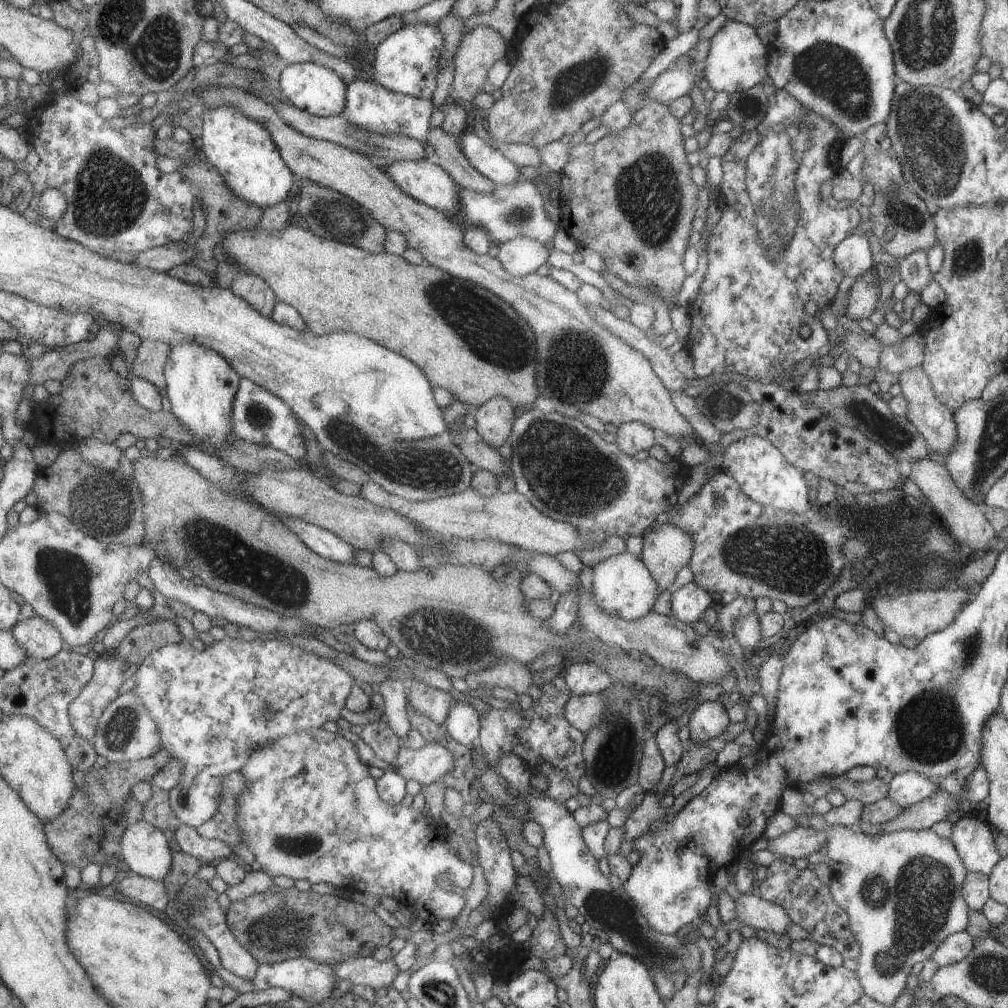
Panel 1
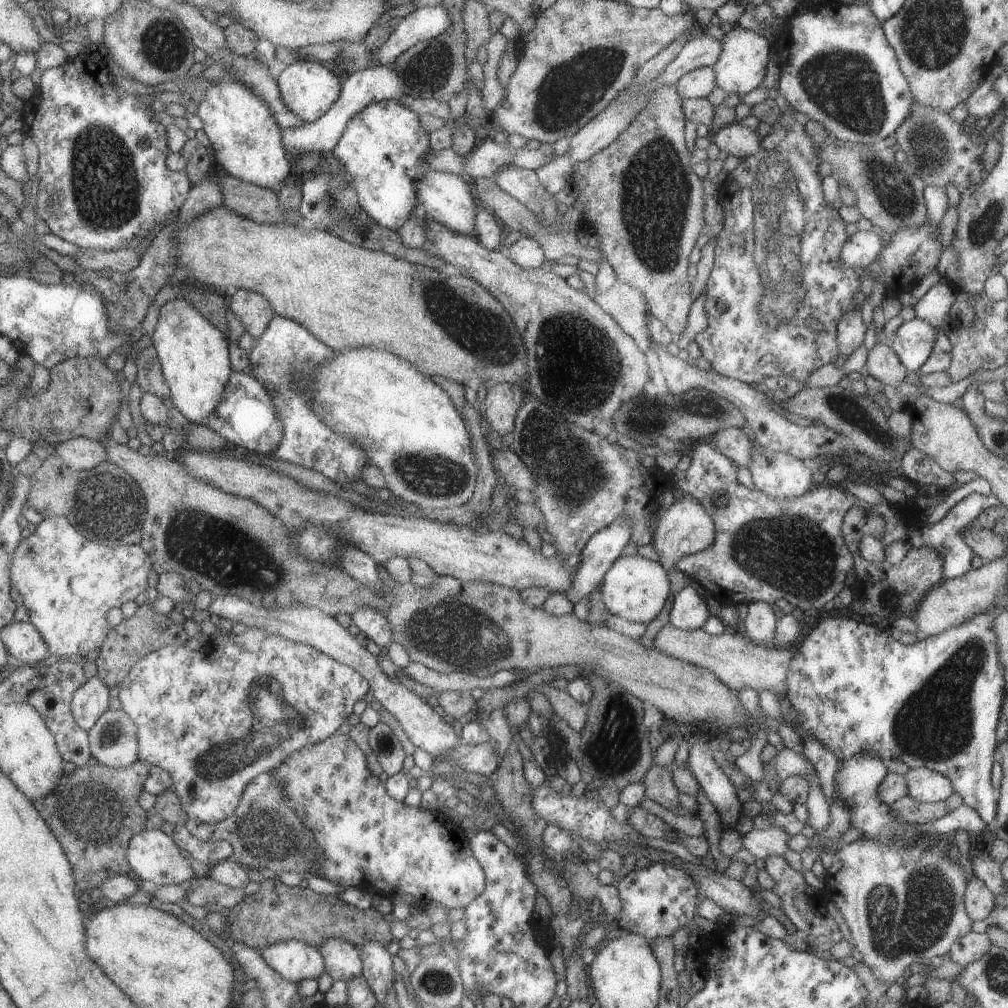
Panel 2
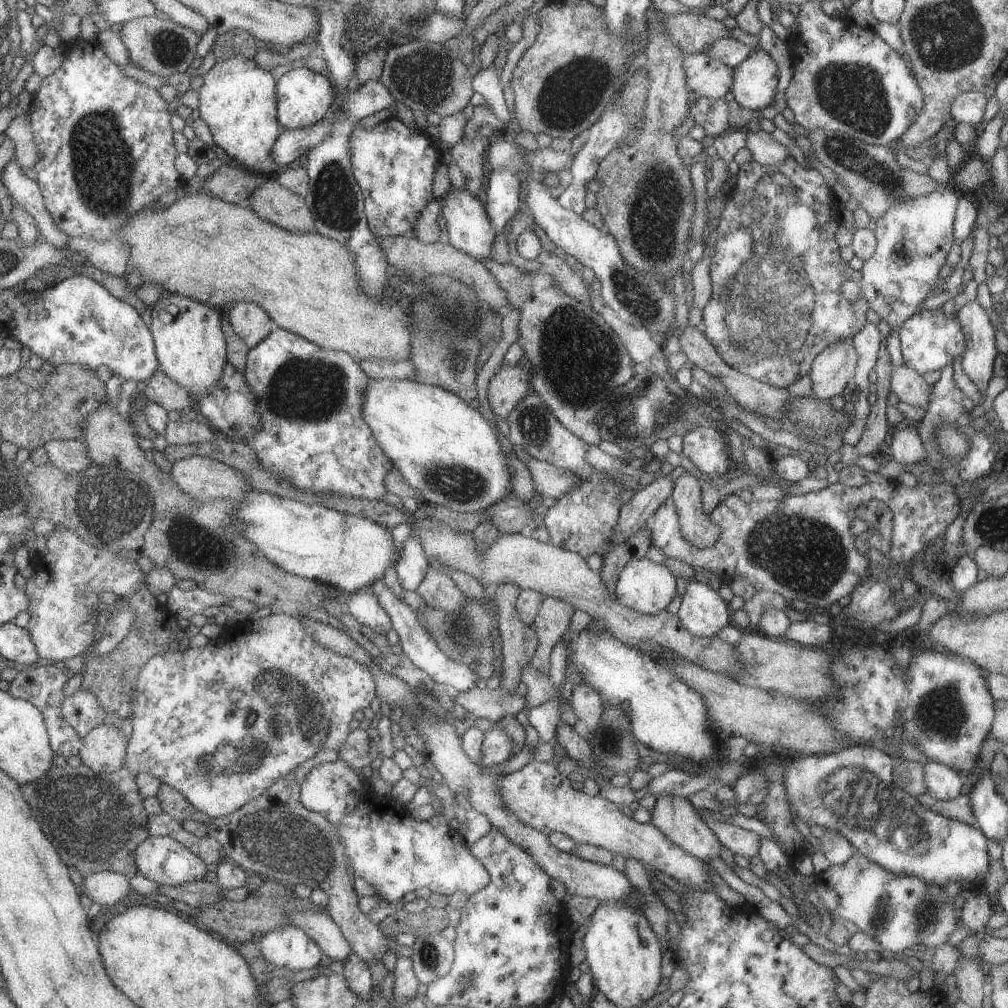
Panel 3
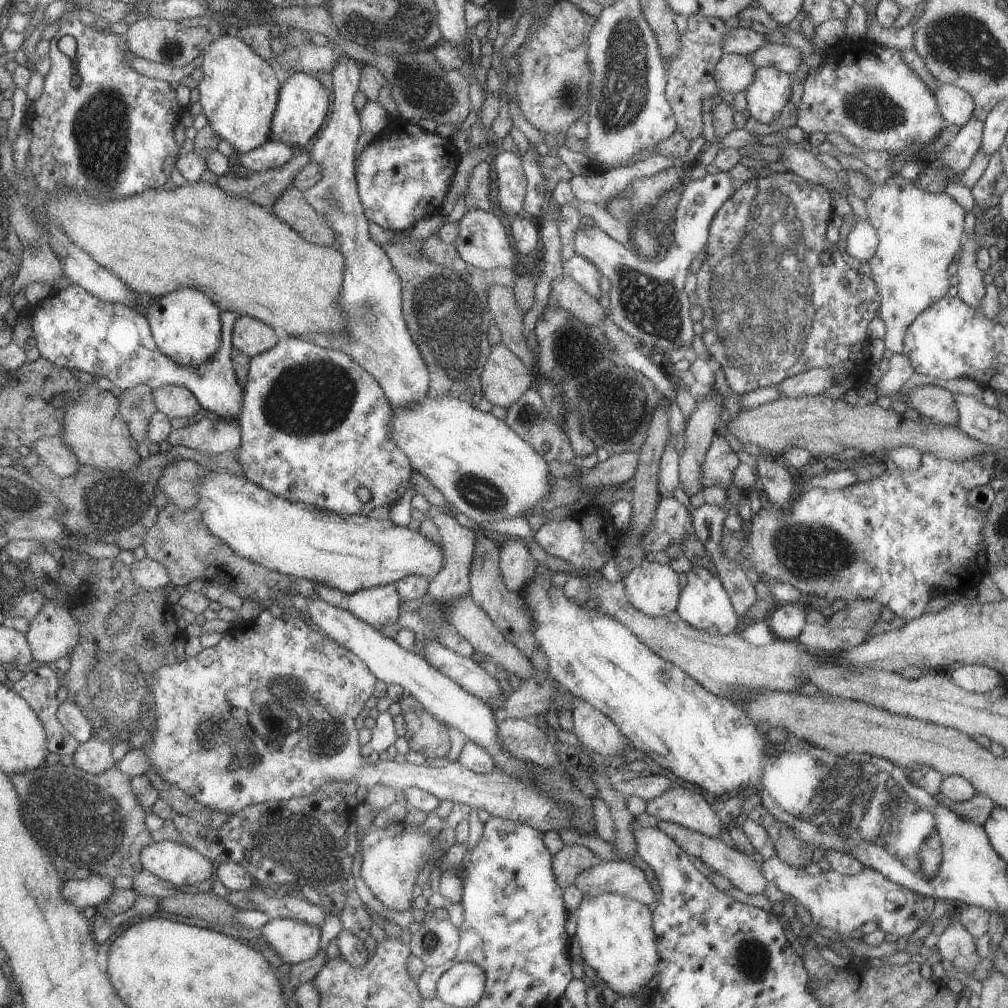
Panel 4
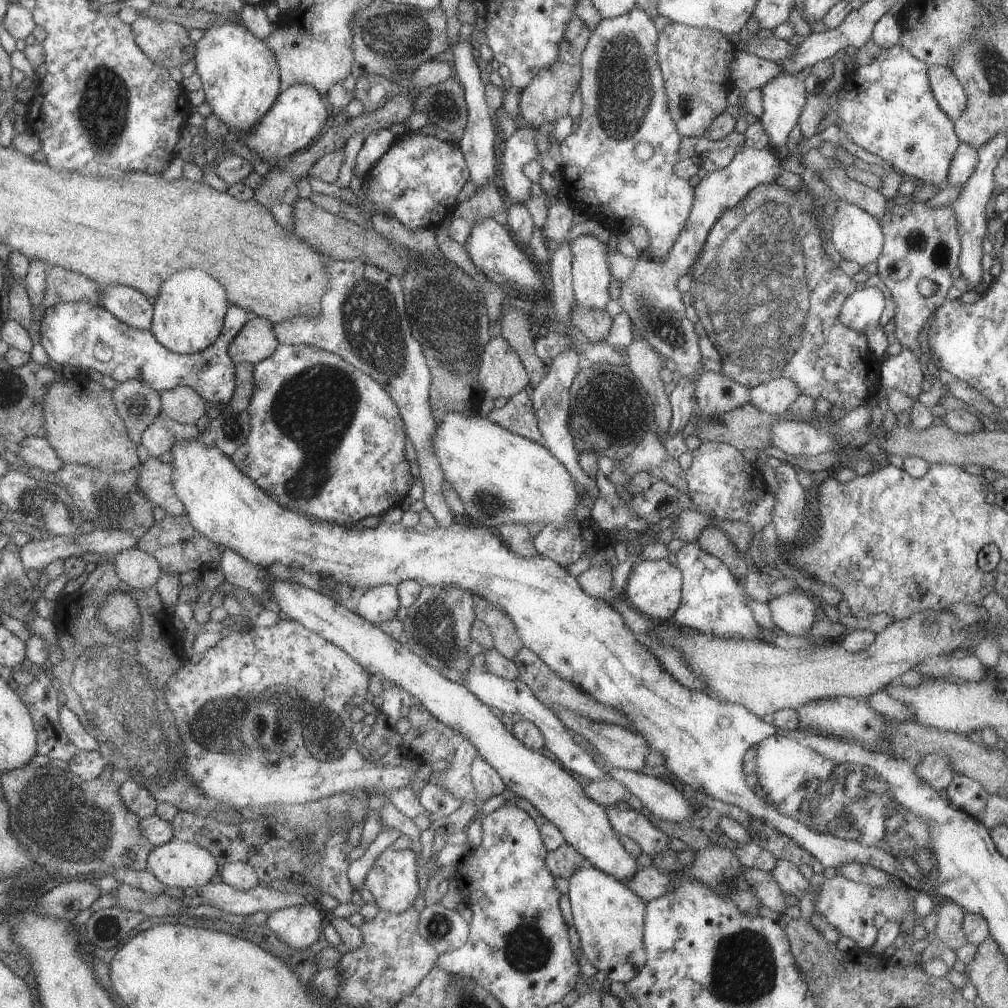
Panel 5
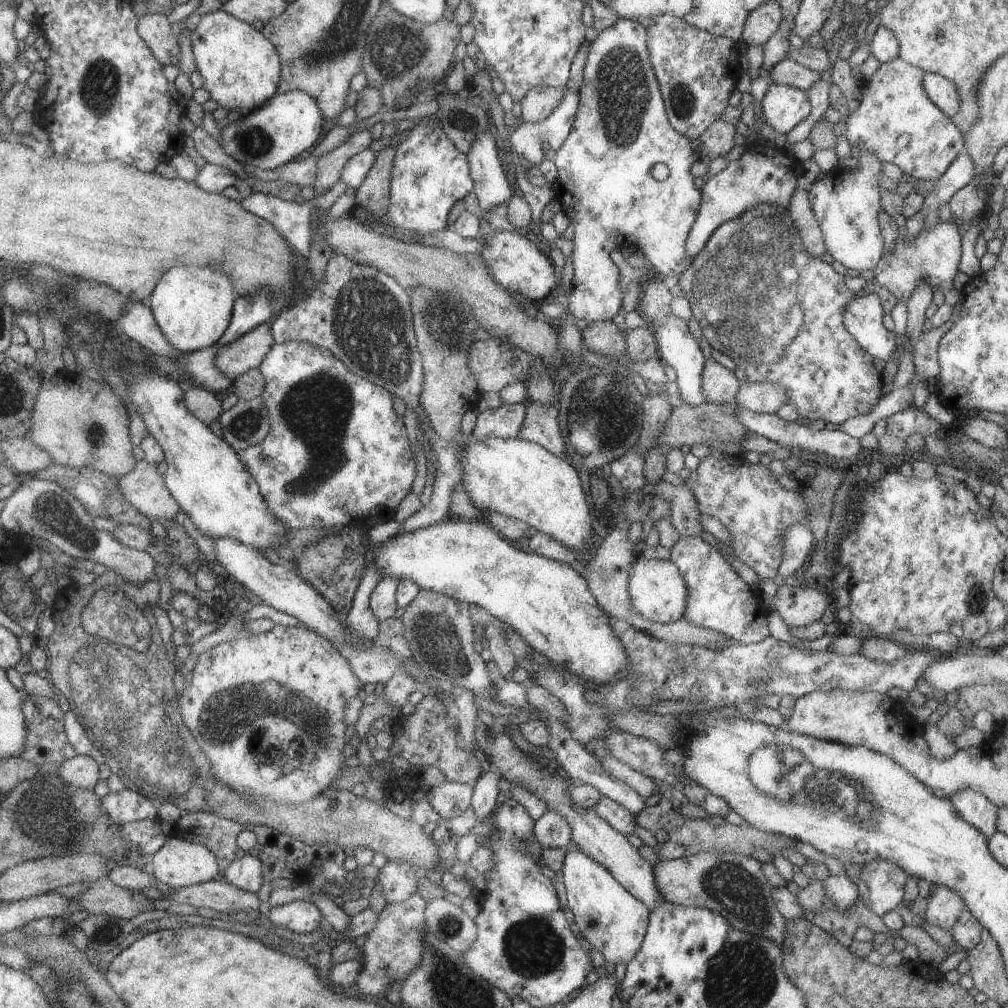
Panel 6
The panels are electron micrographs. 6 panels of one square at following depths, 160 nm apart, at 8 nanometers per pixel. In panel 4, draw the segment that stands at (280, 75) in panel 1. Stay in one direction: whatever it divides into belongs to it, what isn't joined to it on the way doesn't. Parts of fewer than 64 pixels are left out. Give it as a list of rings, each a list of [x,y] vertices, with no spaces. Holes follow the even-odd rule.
[[[303,72],[290,73],[278,91],[276,108],[269,126],[269,140],[287,144],[298,151],[302,150],[327,116],[327,106],[329,106],[327,94],[327,90],[316,76],[309,76]]]

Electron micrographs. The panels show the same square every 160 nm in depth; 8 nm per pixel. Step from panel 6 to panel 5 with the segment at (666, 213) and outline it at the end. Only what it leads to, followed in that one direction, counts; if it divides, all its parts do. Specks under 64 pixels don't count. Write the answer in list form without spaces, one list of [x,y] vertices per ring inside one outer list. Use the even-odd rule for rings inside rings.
[[[633,7],[616,17],[601,19],[592,28],[580,54],[582,75],[578,89],[582,109],[578,126],[562,141],[554,142],[559,145],[561,154],[561,188],[565,190],[575,211],[601,221],[613,234],[621,231],[618,226],[621,221],[630,220],[632,225],[642,225],[648,233],[647,249],[652,258],[664,261],[679,231],[685,226],[692,205],[693,189],[672,169],[674,162],[679,160],[677,149],[682,136],[669,114],[662,74],[657,64],[658,31],[639,7]],[[641,142],[647,142],[653,149],[652,156],[645,162],[633,154],[634,146]],[[585,235],[570,242],[572,252],[571,272],[574,300],[585,308],[604,309],[609,299],[607,287],[613,279],[606,263],[607,245],[599,242],[595,237]]]

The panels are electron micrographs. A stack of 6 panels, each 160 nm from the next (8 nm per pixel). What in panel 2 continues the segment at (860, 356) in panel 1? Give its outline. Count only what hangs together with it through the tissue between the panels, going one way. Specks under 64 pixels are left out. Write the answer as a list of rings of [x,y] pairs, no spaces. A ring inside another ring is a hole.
[[[875,343],[867,351],[864,366],[868,374],[884,386],[896,386],[907,373],[893,349],[883,343]]]

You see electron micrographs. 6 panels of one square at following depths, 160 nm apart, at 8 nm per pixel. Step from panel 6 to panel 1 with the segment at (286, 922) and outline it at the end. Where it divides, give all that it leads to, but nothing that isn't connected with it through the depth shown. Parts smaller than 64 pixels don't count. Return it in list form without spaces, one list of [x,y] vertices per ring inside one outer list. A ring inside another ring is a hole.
[[[297,957],[273,963],[272,965],[264,965],[258,963],[255,974],[250,980],[255,990],[265,990],[266,988],[278,987],[291,992],[292,995],[298,996],[304,1002],[321,1003],[329,1000],[331,992],[338,987],[339,980],[333,972],[333,967],[327,963],[320,963],[305,957]]]

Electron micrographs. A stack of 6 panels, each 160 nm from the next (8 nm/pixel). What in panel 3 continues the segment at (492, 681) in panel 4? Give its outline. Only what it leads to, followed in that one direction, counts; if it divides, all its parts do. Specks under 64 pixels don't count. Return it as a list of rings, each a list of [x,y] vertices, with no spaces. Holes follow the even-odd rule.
[[[383,578],[371,581],[370,585],[367,586],[367,590],[375,597],[376,603],[380,604],[389,615],[392,622],[392,638],[395,638],[400,644],[404,657],[408,658],[416,668],[425,671],[436,682],[437,688],[444,690],[446,687],[451,686],[458,693],[475,687],[475,682],[479,678],[474,671],[468,666],[447,658],[443,651],[438,650],[436,642],[429,636],[424,626],[419,624],[412,608],[401,601],[399,597],[393,595],[391,589],[383,583]]]

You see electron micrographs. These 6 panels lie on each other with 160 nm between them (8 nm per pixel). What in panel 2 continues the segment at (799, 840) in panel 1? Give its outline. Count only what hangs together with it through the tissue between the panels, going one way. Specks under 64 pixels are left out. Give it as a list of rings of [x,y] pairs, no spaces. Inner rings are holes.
[[[768,827],[765,829],[751,829],[741,836],[742,848],[747,850],[756,859],[777,855],[782,857],[789,846],[787,840],[790,836],[779,827]]]

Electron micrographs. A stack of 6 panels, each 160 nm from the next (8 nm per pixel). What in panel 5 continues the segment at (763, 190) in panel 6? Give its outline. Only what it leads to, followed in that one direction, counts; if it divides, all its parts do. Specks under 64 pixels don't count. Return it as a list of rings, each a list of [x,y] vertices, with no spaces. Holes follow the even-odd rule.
[[[743,146],[736,150],[727,166],[721,170],[715,169],[708,172],[692,188],[693,200],[685,226],[679,231],[664,261],[654,258],[632,259],[624,256],[617,249],[609,249],[607,244],[606,263],[613,280],[619,282],[620,295],[617,302],[629,317],[636,337],[645,339],[663,359],[671,358],[676,364],[677,371],[682,374],[680,381],[676,381],[673,391],[668,395],[671,409],[670,425],[662,445],[671,458],[677,459],[687,450],[680,430],[687,424],[691,412],[698,413],[694,399],[695,383],[693,383],[693,378],[696,382],[697,375],[693,372],[702,358],[697,345],[699,336],[695,332],[694,324],[685,317],[685,306],[681,303],[681,293],[675,285],[680,276],[692,269],[700,251],[703,250],[709,229],[715,224],[719,215],[724,210],[735,206],[743,195],[751,190],[751,187],[774,182],[779,171],[783,171],[779,166],[779,154],[769,147],[757,150]]]

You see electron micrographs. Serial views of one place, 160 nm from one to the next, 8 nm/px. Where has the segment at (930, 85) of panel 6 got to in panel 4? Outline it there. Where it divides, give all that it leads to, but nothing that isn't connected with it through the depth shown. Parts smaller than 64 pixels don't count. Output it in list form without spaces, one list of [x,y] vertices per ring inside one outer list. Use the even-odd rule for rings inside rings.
[[[866,12],[866,14],[866,37],[869,42],[897,51],[913,49],[915,52],[915,48],[913,48],[913,26],[911,24],[907,24],[903,28],[885,30],[875,22],[875,16],[871,12]],[[935,76],[931,77],[935,83],[933,96],[944,122],[959,128],[965,126],[974,111],[971,96],[953,84],[943,84]]]

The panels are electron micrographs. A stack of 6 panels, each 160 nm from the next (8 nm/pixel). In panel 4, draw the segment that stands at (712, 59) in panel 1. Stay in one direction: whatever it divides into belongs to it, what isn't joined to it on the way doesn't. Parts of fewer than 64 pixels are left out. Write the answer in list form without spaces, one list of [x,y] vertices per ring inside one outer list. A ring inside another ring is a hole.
[[[771,66],[757,68],[744,90],[750,116],[765,128],[770,126],[774,122],[773,116],[780,114],[790,101],[793,79],[794,75],[784,74]]]

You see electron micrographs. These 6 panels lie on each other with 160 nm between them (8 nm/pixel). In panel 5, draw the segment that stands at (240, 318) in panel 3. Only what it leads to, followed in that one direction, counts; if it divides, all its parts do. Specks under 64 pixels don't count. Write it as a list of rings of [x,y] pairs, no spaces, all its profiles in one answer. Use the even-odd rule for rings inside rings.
[[[251,317],[244,322],[228,346],[229,358],[234,364],[255,364],[273,354],[278,340],[273,334],[272,324],[261,317]]]

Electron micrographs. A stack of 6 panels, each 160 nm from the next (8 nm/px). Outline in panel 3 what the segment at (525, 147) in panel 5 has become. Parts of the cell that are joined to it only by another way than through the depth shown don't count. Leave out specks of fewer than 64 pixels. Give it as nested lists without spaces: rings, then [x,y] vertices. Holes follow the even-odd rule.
[[[507,169],[491,170],[485,189],[485,214],[491,228],[496,232],[505,233],[503,228],[507,220],[514,218],[518,211],[520,198],[518,186],[521,177]]]

